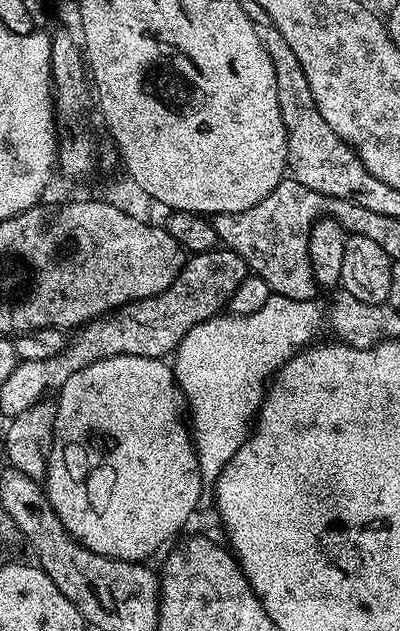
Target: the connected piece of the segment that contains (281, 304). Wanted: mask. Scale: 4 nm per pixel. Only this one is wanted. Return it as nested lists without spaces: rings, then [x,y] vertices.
[[[273,293],[266,300],[266,304],[262,304],[262,308],[254,312],[221,312],[215,318],[190,328],[190,332],[182,336],[170,365],[172,375],[180,385],[180,391],[184,393],[186,410],[190,415],[192,447],[196,449],[200,481],[205,487],[215,487],[222,468],[230,464],[230,456],[234,456],[234,452],[238,452],[238,448],[242,448],[242,444],[248,439],[270,379],[315,339],[312,337],[320,326],[320,310],[316,305],[315,301],[290,300],[286,296]]]

